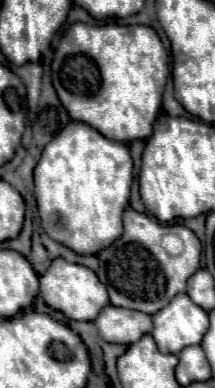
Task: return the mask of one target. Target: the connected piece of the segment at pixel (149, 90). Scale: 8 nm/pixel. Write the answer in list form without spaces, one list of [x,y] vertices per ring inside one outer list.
[[[73,23],[61,37],[61,43],[55,49],[51,63],[51,83],[57,91],[59,101],[71,115],[71,119],[87,123],[89,127],[97,129],[101,135],[121,143],[151,137],[153,121],[157,119],[162,109],[167,75],[169,75],[167,51],[155,29],[145,25]]]

